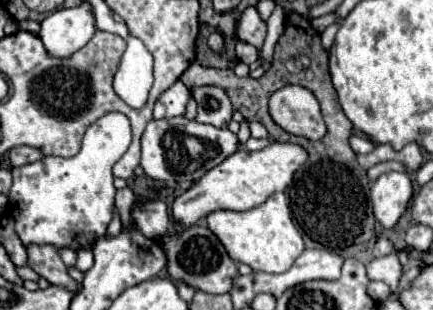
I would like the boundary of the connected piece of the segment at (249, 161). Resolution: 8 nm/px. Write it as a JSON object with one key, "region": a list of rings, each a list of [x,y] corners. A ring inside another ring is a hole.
{"region":[[[271,143],[261,151],[245,151],[239,149],[231,157],[227,157],[221,165],[213,167],[199,181],[193,183],[191,189],[177,195],[171,205],[171,215],[179,225],[195,225],[205,219],[209,213],[219,209],[229,211],[247,211],[261,203],[265,203],[273,193],[285,191],[293,181],[293,173],[307,161],[307,151],[301,145],[293,143]]]}

